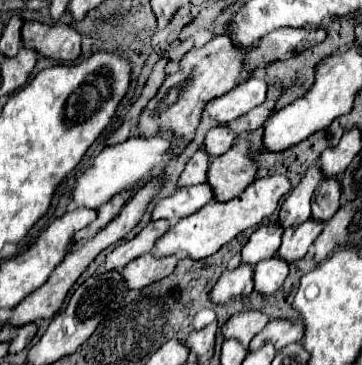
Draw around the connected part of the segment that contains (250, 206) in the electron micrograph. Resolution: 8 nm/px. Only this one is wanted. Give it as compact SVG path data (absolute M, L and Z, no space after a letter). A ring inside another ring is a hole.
M285 175L261 177L261 179L253 181L251 187L247 187L239 197L225 201L225 203L211 201L211 203L207 203L207 207L201 207L199 211L195 211L195 215L181 219L155 243L151 253L155 257L165 257L165 255L173 255L173 253L187 253L193 259L209 257L209 255L217 253L223 245L233 241L245 229L259 227L261 221L277 209L279 199L283 195L287 195L291 189L293 189L293 185L291 185L289 177L285 177Z

